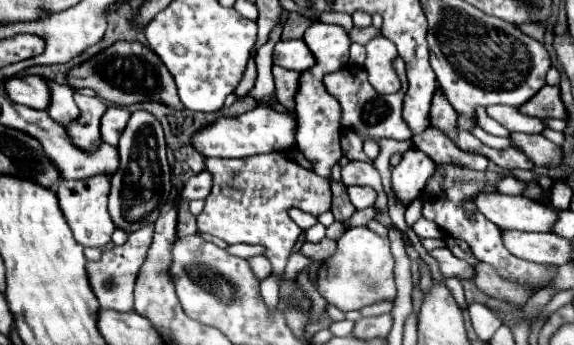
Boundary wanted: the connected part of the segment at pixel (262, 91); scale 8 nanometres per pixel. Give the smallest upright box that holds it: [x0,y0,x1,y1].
[249,27,293,113]

